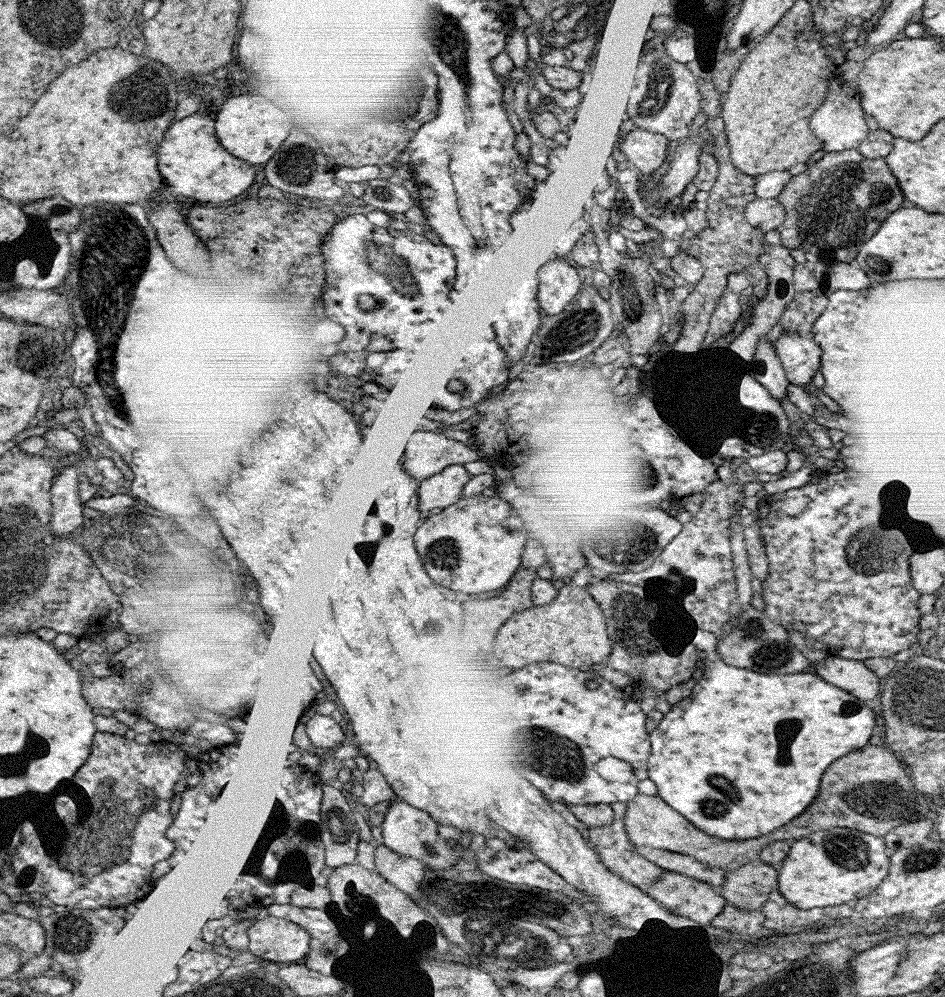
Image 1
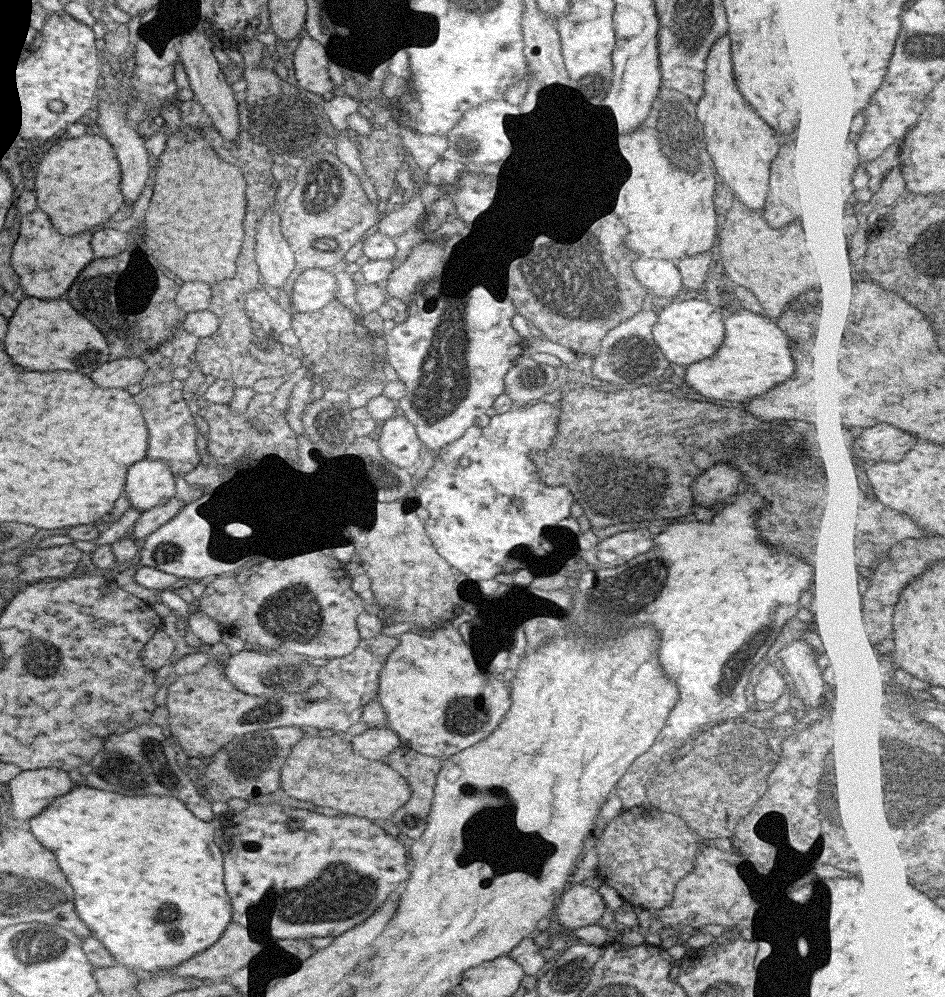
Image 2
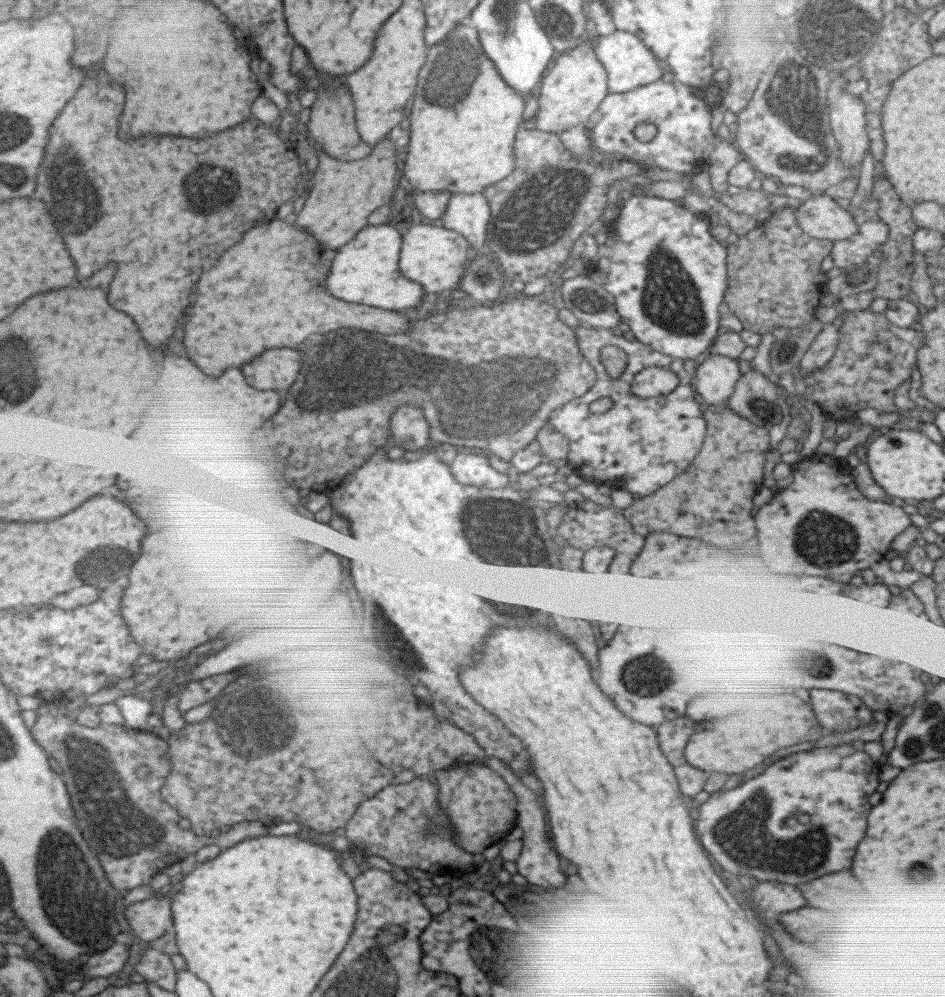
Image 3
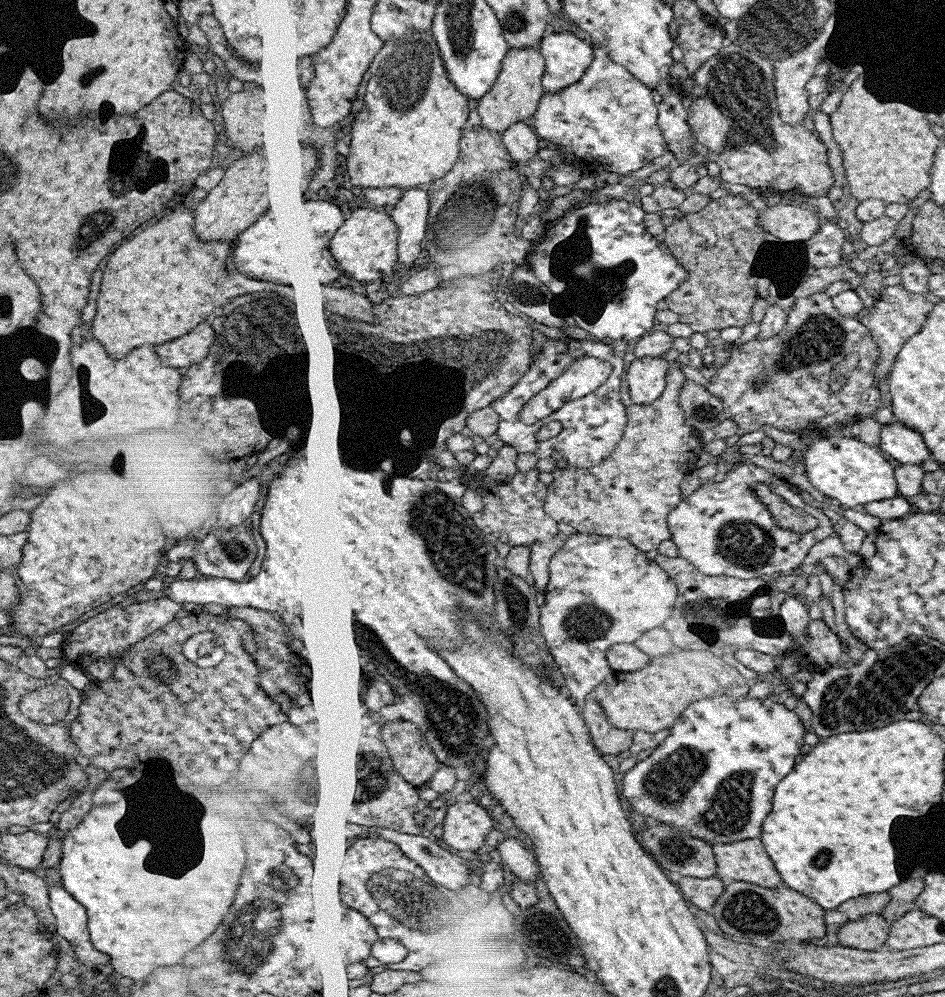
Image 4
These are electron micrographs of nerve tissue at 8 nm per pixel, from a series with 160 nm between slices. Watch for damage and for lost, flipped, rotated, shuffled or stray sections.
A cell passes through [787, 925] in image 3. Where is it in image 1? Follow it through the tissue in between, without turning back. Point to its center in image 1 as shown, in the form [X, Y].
[612, 843]

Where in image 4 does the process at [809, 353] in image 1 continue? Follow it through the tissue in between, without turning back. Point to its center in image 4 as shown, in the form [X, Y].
[905, 446]

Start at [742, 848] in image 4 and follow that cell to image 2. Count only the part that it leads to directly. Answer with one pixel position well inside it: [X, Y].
[239, 947]

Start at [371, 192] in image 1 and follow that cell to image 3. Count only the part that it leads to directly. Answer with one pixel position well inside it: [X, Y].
[584, 299]

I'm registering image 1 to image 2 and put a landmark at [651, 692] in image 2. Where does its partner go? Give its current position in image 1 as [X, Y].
[235, 493]

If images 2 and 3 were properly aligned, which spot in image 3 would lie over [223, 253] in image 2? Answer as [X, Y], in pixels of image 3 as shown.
[896, 176]

